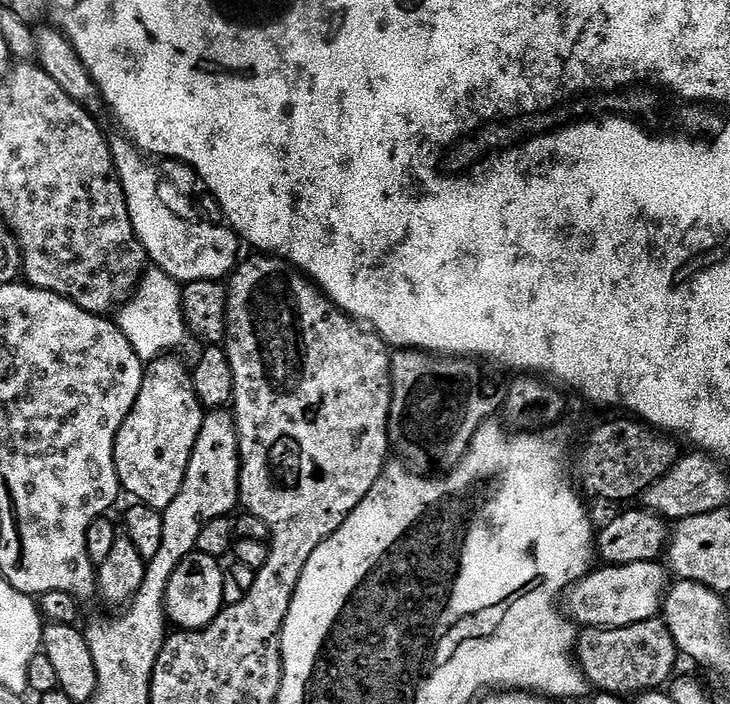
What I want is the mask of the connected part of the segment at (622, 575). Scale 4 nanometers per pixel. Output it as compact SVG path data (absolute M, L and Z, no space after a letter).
M647 560L633 564L600 566L597 572L596 569L589 571L567 593L568 612L573 616L571 619L584 628L602 629L625 628L653 619L661 611L666 591L665 569L660 569L660 566L659 563Z

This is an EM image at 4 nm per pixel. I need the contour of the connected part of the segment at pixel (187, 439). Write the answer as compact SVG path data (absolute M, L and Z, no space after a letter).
M161 358L147 365L138 398L132 403L130 414L126 422L122 422L114 442L114 462L121 489L125 493L129 492L133 501L157 510L165 510L177 503L206 415L205 409L200 406L200 399L196 397L196 391L192 389L189 369L168 359L172 358Z

